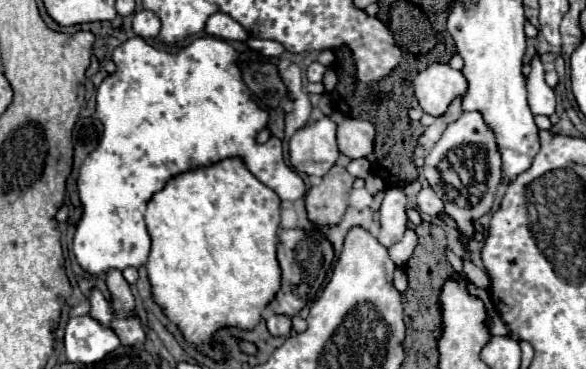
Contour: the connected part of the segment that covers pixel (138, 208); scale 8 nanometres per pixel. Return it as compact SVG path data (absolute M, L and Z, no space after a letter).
M134 37L134 39L128 39L126 43L122 43L120 47L114 49L112 53L112 61L116 65L116 71L112 75L108 75L100 87L98 87L98 107L96 107L96 115L98 119L102 121L104 125L104 135L102 135L102 141L98 143L98 147L84 159L82 167L80 167L80 173L78 173L78 193L80 193L80 201L82 201L82 219L78 221L76 225L76 235L74 235L74 255L80 263L80 267L92 275L100 275L100 273L106 273L108 269L120 269L124 271L126 267L140 267L146 263L146 257L150 253L150 237L146 233L146 225L144 225L144 211L146 211L146 203L150 201L150 197L160 191L166 181L182 171L188 171L192 167L200 167L200 165L208 165L208 163L216 163L224 157L244 157L246 161L246 167L264 183L268 185L270 189L274 189L278 193L280 199L286 199L286 201L296 201L300 197L304 197L304 181L300 179L300 175L286 165L284 161L284 155L282 155L282 143L280 139L272 137L268 139L264 145L256 145L256 135L266 127L266 121L268 121L268 113L258 109L252 101L250 101L250 91L246 89L246 85L242 83L240 79L240 67L236 65L236 59L238 59L238 53L222 39L216 39L216 37L198 37L194 39L190 45L182 47L178 53L166 53L166 51L160 51L160 49L154 49L152 45L148 45L142 37Z

